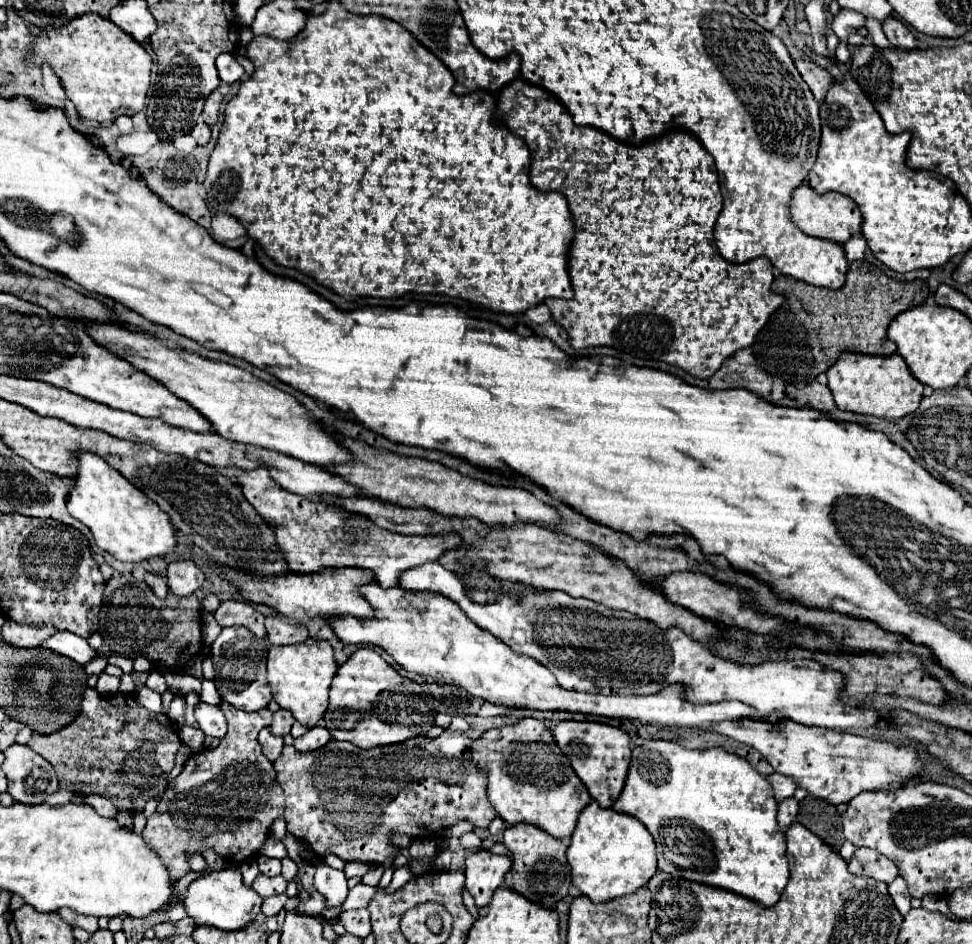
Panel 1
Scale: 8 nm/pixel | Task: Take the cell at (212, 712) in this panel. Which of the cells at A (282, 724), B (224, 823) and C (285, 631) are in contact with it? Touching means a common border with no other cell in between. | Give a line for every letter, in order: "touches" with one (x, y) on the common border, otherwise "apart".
A: apart
B: touches (226, 721)
C: apart

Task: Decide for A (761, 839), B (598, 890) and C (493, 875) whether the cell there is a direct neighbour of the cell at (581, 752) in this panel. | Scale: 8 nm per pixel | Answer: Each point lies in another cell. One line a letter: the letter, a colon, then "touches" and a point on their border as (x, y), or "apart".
A: touches (626, 776)
B: touches (600, 805)
C: apart

